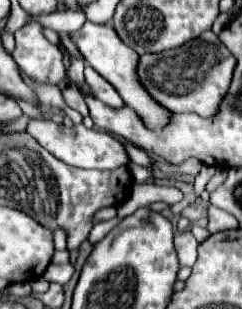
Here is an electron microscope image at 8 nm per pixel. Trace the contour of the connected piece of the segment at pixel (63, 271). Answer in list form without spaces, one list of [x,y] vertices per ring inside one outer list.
[[[65,263],[65,265],[51,265],[51,267],[45,271],[43,277],[45,277],[47,281],[57,281],[57,283],[65,285],[65,283],[71,279],[73,273],[75,273],[75,269],[69,267],[69,263]]]

